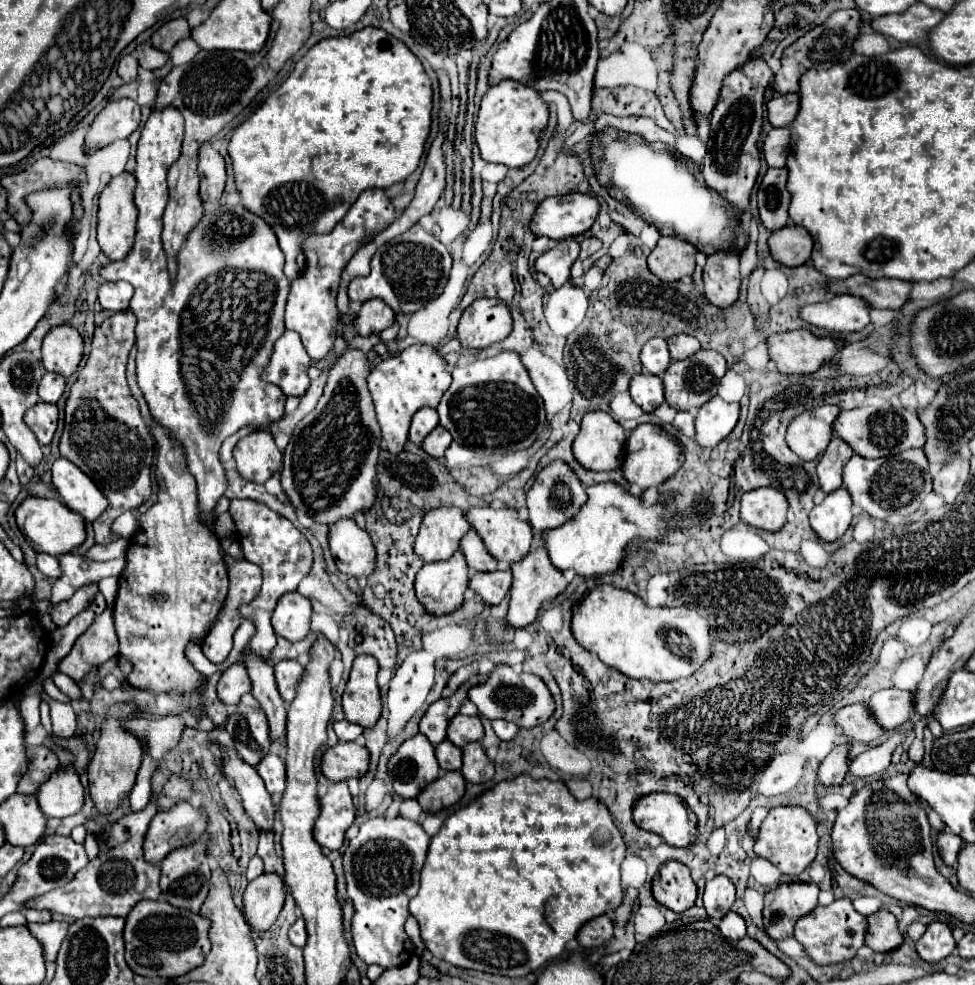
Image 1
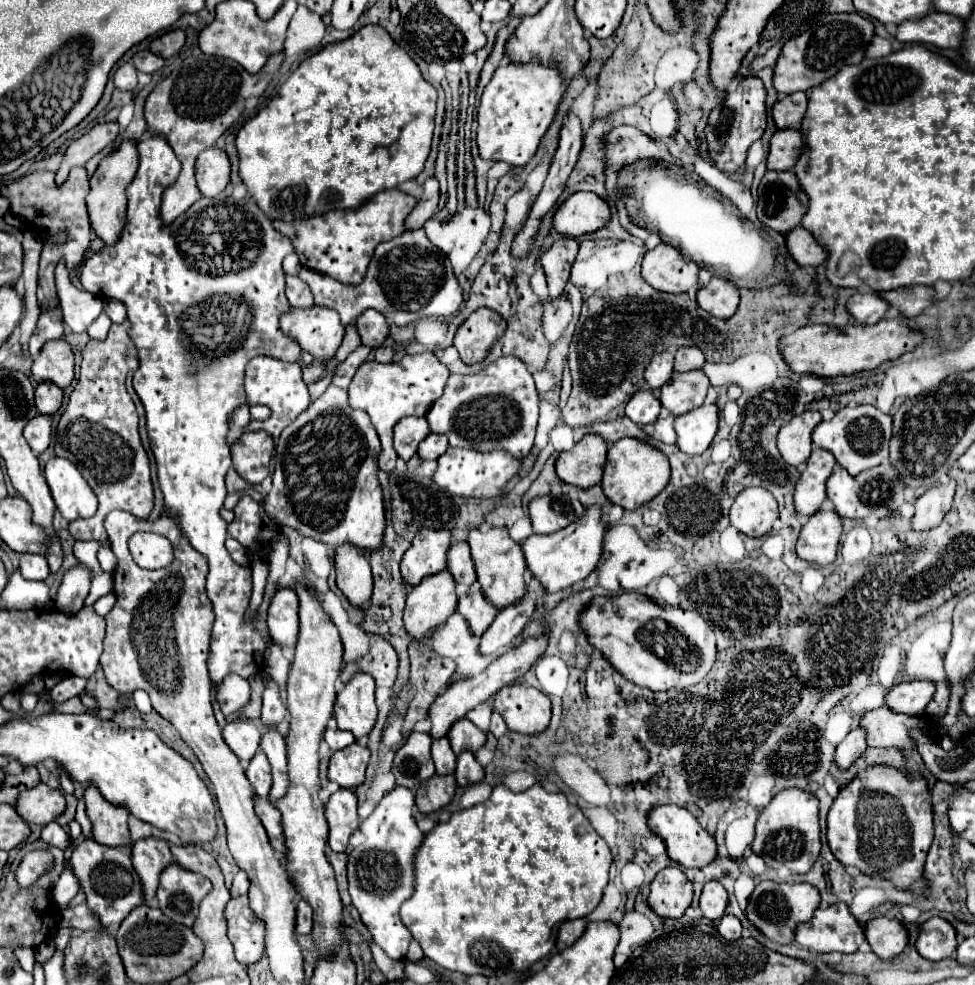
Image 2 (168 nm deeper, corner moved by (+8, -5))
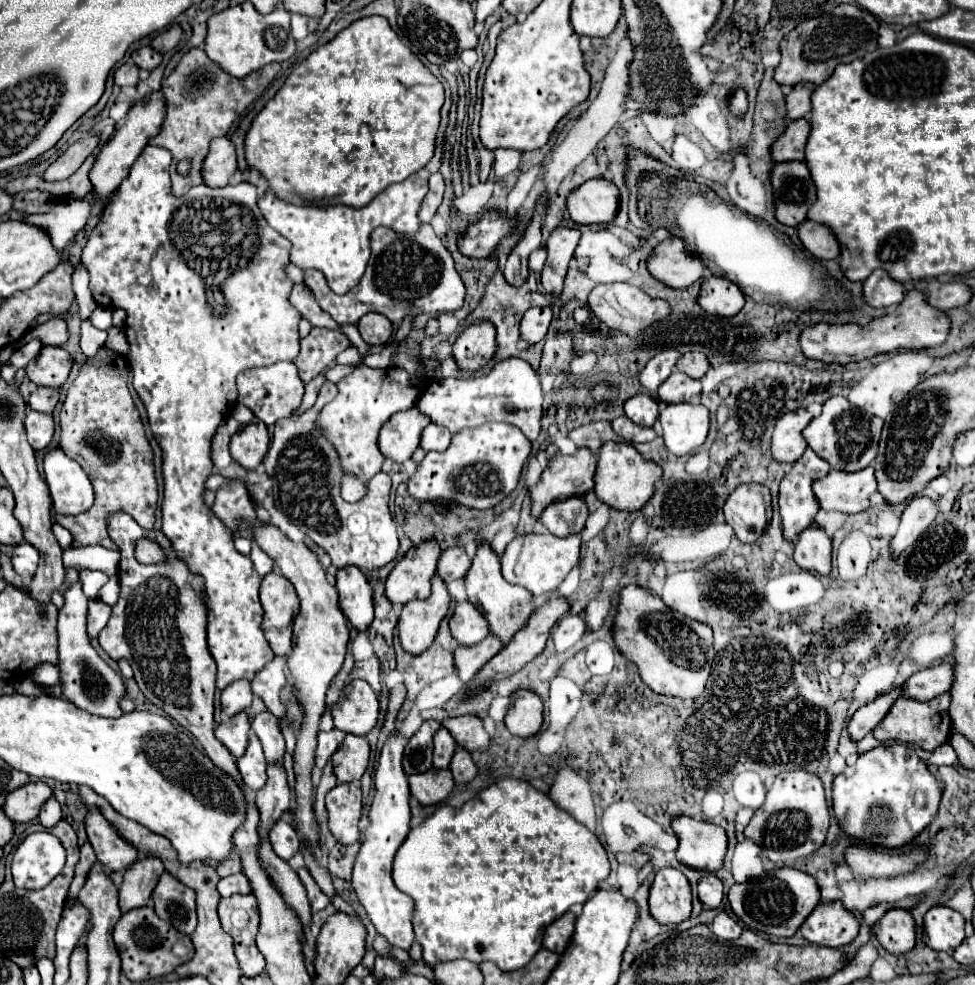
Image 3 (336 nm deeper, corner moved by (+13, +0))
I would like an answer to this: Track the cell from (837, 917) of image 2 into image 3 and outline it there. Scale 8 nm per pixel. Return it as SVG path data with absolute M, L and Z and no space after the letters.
M841 901L819 903L801 925L803 937L813 945L845 947L859 933L859 921Z

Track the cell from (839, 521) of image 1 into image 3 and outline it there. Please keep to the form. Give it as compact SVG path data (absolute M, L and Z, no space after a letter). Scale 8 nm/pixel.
M811 525L807 531L799 533L795 543L795 563L801 569L819 575L831 573L831 537L823 527Z

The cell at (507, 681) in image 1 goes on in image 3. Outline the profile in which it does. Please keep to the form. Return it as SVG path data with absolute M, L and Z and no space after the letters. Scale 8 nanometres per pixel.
M517 689L511 699L513 703L505 717L507 729L517 737L535 735L543 723L543 699L527 689Z

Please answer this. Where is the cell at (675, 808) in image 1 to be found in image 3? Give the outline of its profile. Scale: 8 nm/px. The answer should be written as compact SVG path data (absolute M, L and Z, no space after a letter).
M685 815L673 817L671 827L679 839L679 863L711 873L721 867L727 851L727 835L721 827Z

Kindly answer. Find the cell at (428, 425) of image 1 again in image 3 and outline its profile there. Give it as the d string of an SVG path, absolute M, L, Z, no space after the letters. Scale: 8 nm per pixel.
M417 407L409 411L395 413L379 433L379 449L381 453L397 463L407 461L413 451L419 447L419 437L423 429L431 423Z

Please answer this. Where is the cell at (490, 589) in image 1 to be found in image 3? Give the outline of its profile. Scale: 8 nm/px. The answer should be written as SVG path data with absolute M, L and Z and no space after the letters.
M457 601L453 617L449 621L453 637L459 645L475 645L489 635L487 621L483 621L483 613L471 605L471 601Z

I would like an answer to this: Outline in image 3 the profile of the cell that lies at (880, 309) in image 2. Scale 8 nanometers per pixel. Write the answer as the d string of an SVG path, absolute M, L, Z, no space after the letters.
M877 269L863 281L863 299L869 307L875 309L887 309L895 307L903 301L907 289L905 285L893 281L883 269Z

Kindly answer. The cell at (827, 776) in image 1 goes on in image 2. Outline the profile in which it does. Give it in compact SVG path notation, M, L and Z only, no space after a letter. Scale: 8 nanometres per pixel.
M854 728L836 748L836 764L840 766L840 770L846 770L854 764L856 758L862 756L862 752L866 750L866 730L864 728Z

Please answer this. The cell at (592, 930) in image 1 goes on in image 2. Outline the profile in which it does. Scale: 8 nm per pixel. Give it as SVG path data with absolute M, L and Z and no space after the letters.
M576 918L576 920L568 920L560 926L558 930L558 940L556 940L556 948L558 950L564 950L568 946L572 946L586 930L586 924L588 924L588 918Z

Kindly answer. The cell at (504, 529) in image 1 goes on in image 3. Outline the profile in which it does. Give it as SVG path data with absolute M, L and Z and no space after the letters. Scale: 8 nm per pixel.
M481 541L477 545L473 565L465 577L465 587L467 587L469 601L481 609L481 613L489 621L491 633L495 633L503 643L509 643L515 631L519 631L529 619L529 615L533 613L531 603L529 603L531 593L527 593L527 589L523 589L521 585L513 585L505 581L505 577L501 575L501 557L491 549L487 541Z

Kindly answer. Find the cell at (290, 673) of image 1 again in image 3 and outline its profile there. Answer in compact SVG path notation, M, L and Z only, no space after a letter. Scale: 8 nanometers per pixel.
M263 711L253 717L251 729L255 731L255 735L259 737L263 745L267 763L281 763L283 753L285 753L285 739L281 735L277 717L271 711Z

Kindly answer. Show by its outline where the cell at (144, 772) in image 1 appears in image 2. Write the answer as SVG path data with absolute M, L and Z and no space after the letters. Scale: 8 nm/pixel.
M136 690L132 694L133 702L136 708L144 713L150 713L153 711L148 694L143 690Z

